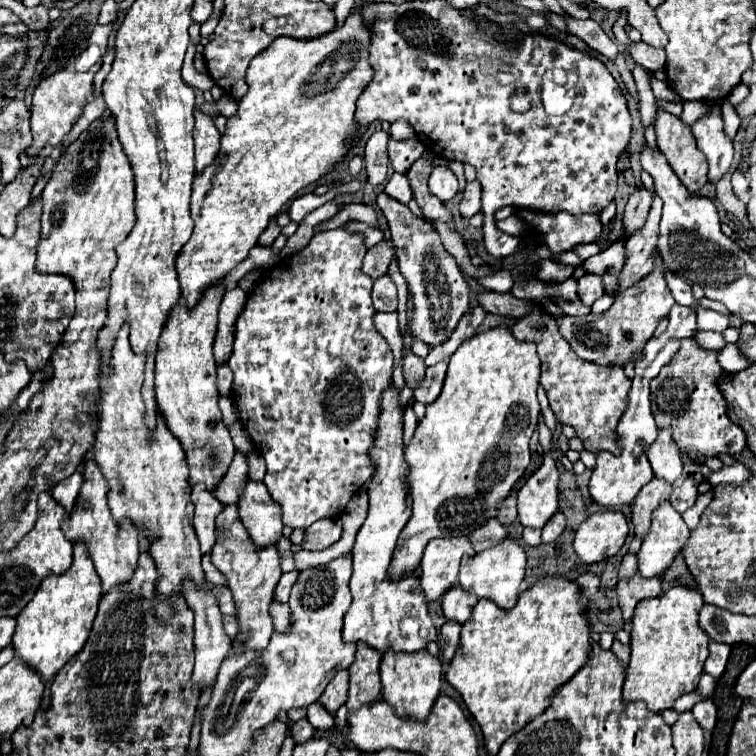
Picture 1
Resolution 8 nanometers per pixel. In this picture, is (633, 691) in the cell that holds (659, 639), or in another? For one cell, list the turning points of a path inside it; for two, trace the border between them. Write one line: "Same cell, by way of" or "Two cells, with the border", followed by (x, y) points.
Same cell, by way of (651, 667)

